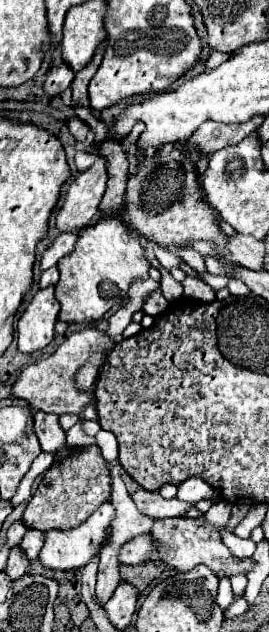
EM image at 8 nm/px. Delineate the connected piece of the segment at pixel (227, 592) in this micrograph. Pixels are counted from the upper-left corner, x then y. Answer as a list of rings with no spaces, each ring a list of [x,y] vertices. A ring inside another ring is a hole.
[[[223,578],[219,584],[219,596],[217,596],[217,604],[221,610],[227,610],[229,604],[233,602],[233,592],[231,592],[231,582],[229,578]]]

